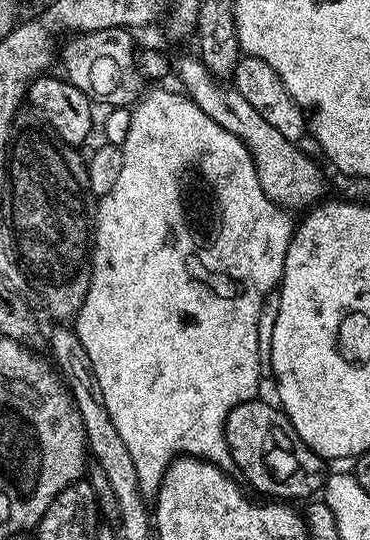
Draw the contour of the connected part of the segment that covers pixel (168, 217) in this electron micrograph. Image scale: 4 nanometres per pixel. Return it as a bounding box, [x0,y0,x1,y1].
[73,89,293,496]

